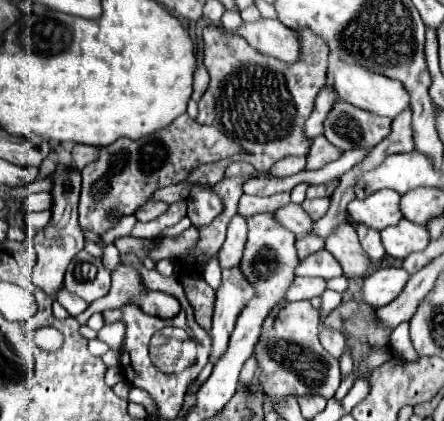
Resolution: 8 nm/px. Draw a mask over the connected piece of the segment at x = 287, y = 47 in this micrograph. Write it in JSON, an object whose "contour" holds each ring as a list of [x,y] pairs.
{"contour":[[[262,18],[258,22],[244,22],[238,32],[248,40],[252,48],[262,54],[274,56],[284,62],[296,62],[302,56],[302,46],[298,40],[298,32],[292,28],[284,28],[280,20]]]}

